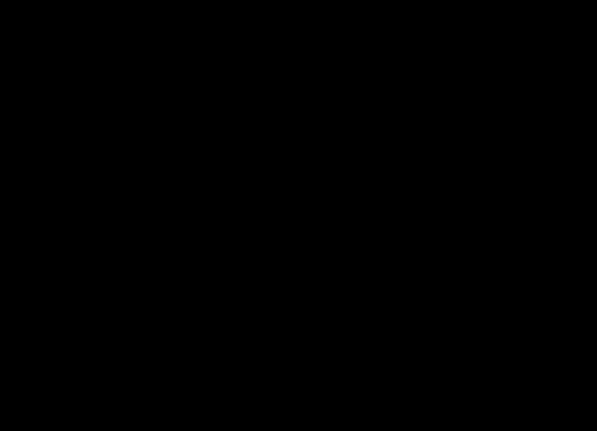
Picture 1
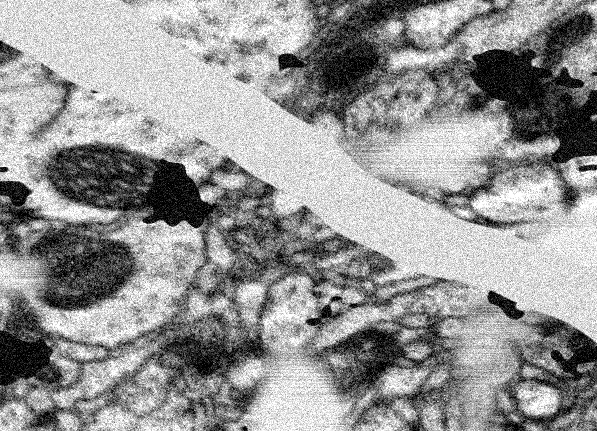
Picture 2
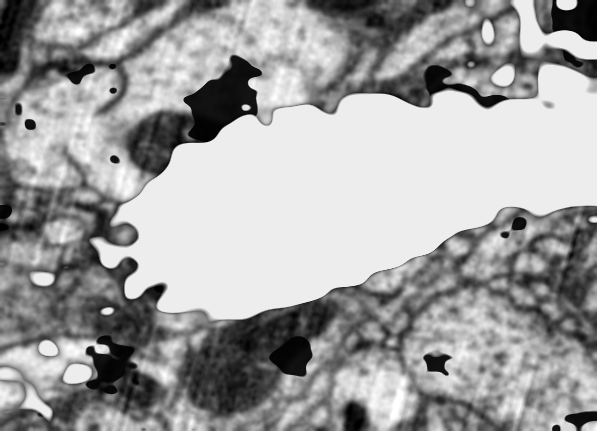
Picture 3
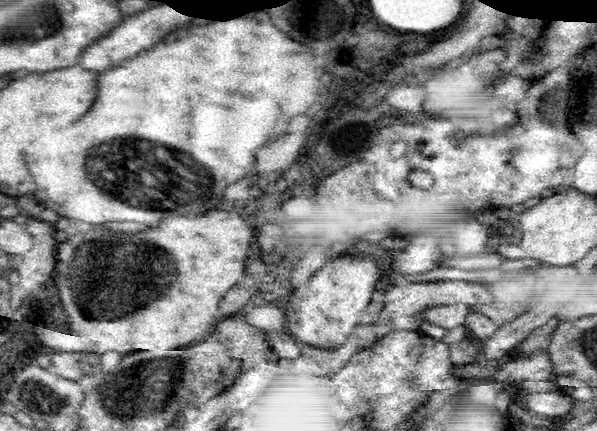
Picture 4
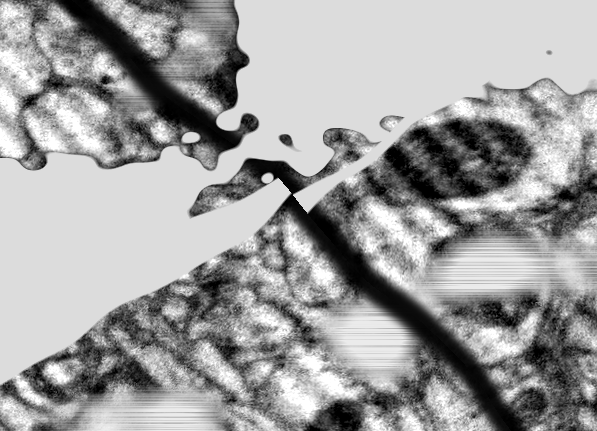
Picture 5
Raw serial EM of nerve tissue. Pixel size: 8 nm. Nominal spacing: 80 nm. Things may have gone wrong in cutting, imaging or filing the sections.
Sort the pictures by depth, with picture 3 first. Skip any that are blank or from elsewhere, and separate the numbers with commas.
3, 4, 5, 2

